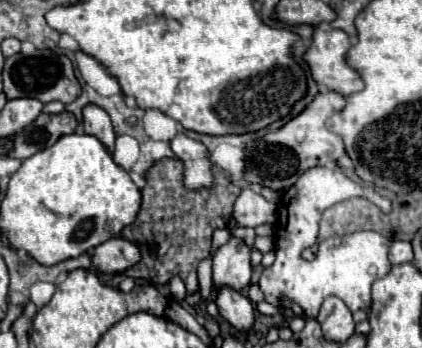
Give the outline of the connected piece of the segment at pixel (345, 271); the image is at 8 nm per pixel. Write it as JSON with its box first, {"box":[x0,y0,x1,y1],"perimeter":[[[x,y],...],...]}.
{"box":[259,166,391,318],"perimeter":[[[315,166],[307,170],[293,186],[291,196],[285,196],[281,204],[281,224],[277,224],[277,250],[275,262],[269,268],[263,268],[259,288],[269,304],[279,304],[281,296],[291,298],[303,308],[307,318],[315,318],[323,300],[329,296],[339,296],[351,312],[367,310],[371,306],[371,284],[373,280],[385,276],[391,270],[391,262],[387,258],[391,240],[377,232],[355,232],[345,236],[331,236],[319,242],[319,250],[315,260],[305,262],[301,252],[317,244],[319,220],[321,214],[347,198],[363,196],[367,200],[379,202],[379,196],[371,188],[363,188],[361,184],[349,180],[339,172],[337,166]]]}

